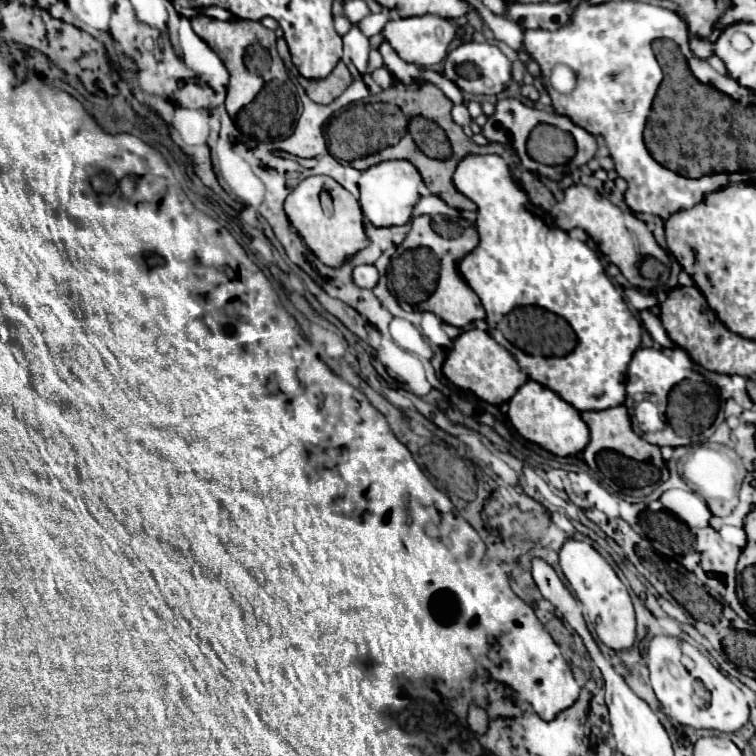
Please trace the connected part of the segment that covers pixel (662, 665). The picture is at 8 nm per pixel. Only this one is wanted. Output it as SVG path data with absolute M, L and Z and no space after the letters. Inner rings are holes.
M654 637L648 647L648 669L650 685L662 705L662 711L674 721L694 729L716 729L724 733L738 731L748 723L748 703L744 693L694 645L676 637Z

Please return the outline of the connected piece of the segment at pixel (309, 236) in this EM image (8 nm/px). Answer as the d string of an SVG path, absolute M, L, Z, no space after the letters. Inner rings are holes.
M316 175L316 177L306 177L284 202L284 211L290 219L290 223L296 227L298 235L306 241L310 251L328 267L342 267L348 257L356 255L364 247L370 245L370 239L364 229L362 221L362 209L358 199L346 191L342 185L336 185L332 189L332 199L334 199L334 213L326 215L320 205L320 191L324 189L324 181L328 177Z

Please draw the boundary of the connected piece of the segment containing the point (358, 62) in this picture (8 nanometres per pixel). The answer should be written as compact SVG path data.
M352 25L352 29L342 37L342 41L344 41L344 55L364 75L368 69L368 51L370 51L368 37L358 29L358 25Z

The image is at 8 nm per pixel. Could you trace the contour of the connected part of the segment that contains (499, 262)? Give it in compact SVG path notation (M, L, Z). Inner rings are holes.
M500 155L464 157L456 167L454 185L478 205L480 243L460 261L460 273L488 313L488 333L520 361L530 379L558 393L574 409L600 411L622 405L626 367L640 345L642 329L604 273L596 251L570 239L546 213L532 211Z

